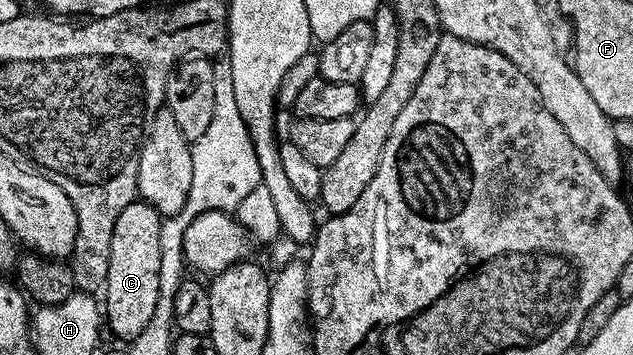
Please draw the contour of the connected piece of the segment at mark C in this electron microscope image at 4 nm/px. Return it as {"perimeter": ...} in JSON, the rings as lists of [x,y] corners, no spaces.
{"perimeter":[[[136,199],[120,211],[116,219],[116,227],[112,227],[112,255],[108,258],[108,279],[104,290],[104,321],[110,324],[110,329],[118,337],[133,339],[148,327],[152,319],[152,311],[156,311],[156,303],[160,295],[160,231],[163,216],[146,201]]]}

